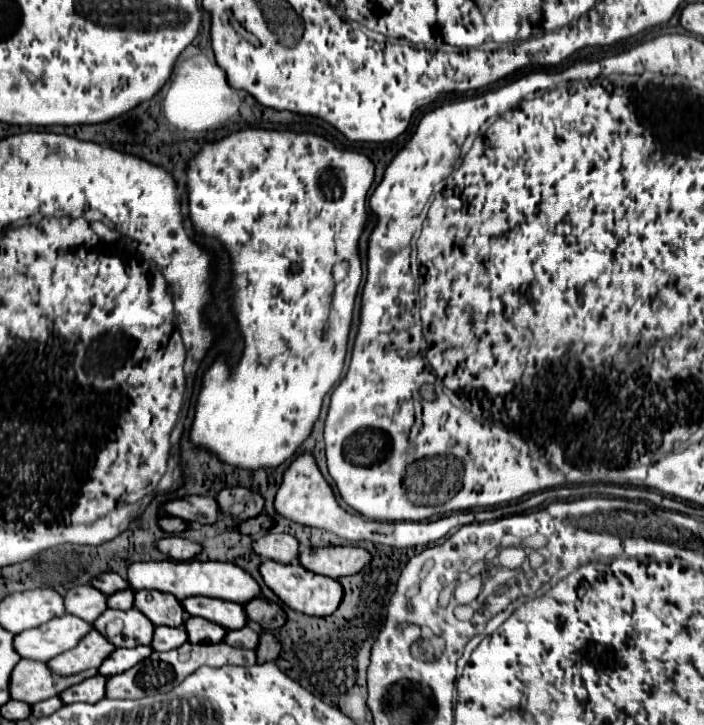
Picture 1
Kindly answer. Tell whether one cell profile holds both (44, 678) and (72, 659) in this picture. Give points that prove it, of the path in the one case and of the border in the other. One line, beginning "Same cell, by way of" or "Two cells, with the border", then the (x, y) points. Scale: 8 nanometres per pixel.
Two cells, with the border (48, 663), (49, 668), (52, 669), (53, 672), (56, 672), (57, 674), (63, 676), (75, 675), (91, 668), (98, 669)

